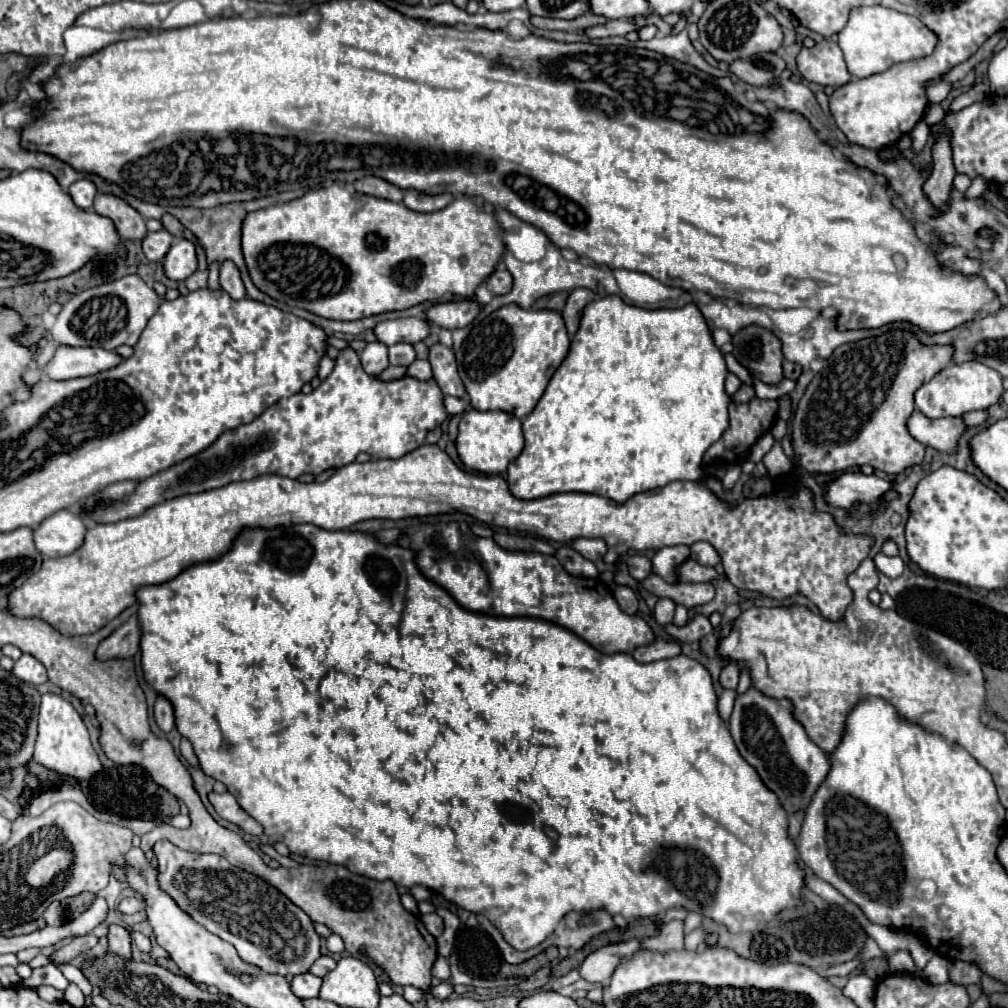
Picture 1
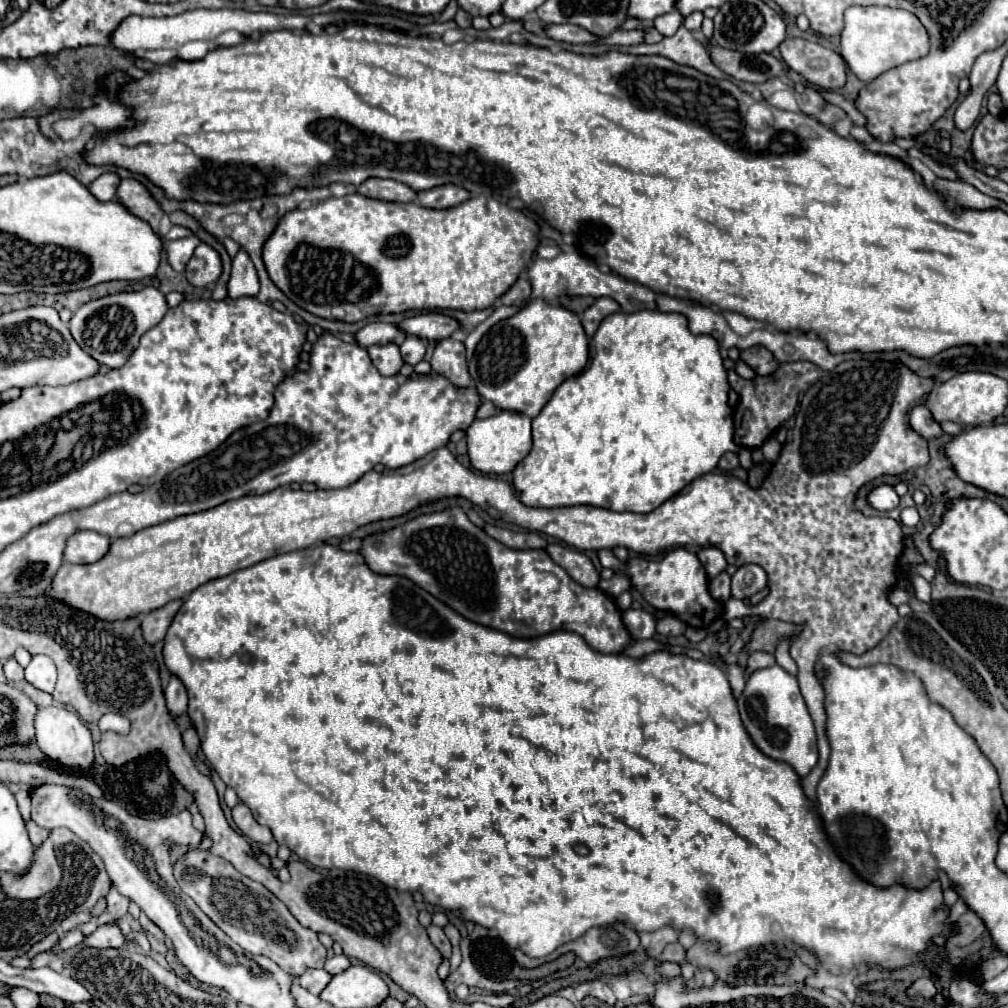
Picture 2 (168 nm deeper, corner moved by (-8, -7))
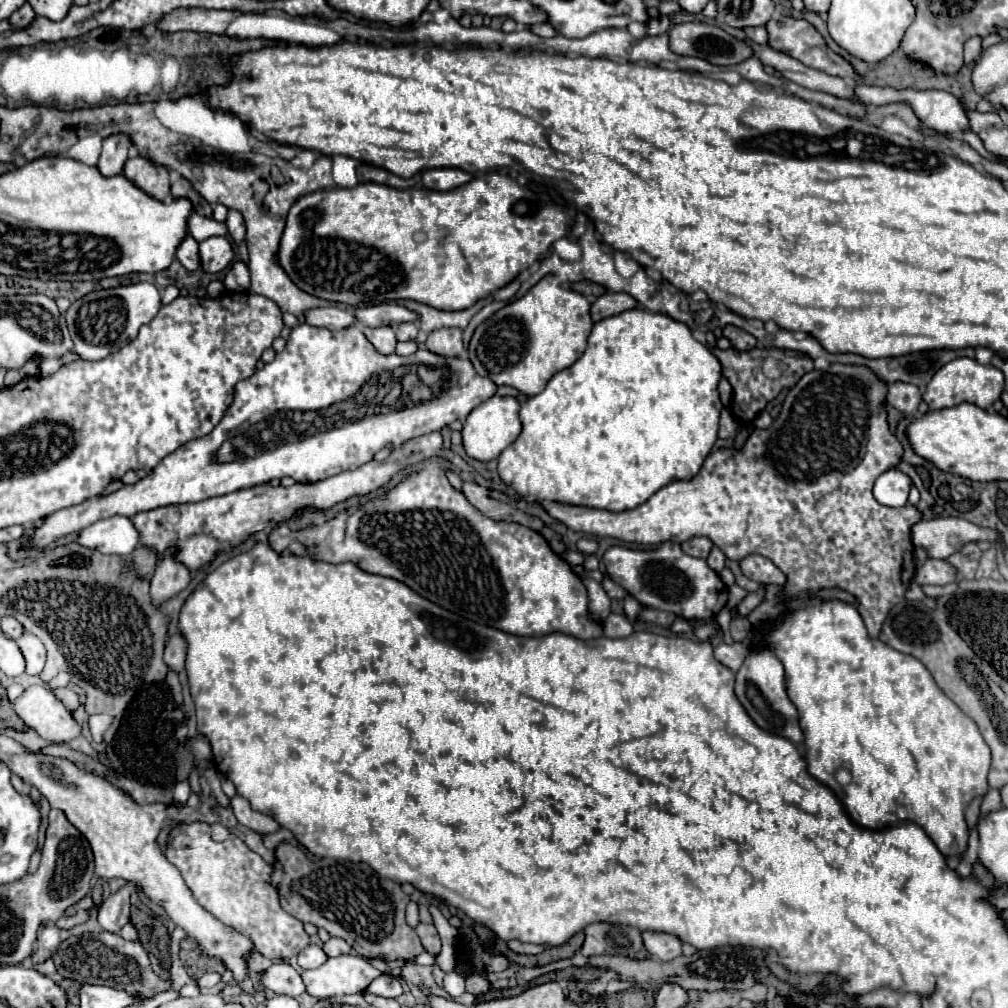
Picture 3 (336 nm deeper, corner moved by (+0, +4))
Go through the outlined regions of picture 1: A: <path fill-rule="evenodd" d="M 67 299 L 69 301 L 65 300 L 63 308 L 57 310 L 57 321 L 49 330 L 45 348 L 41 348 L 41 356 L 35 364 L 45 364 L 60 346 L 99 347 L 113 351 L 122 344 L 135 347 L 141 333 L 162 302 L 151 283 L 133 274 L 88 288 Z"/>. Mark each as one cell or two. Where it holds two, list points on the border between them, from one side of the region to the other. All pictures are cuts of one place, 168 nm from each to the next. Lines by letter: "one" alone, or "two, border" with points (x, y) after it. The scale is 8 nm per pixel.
A: one

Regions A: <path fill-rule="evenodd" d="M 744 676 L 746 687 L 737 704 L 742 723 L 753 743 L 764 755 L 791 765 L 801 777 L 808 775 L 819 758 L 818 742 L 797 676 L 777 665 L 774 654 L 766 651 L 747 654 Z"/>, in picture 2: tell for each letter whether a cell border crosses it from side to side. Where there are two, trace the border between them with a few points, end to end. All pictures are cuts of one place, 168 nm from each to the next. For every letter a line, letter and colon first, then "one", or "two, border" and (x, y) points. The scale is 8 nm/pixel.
A: two, border (776, 664), (756, 668), (747, 678)

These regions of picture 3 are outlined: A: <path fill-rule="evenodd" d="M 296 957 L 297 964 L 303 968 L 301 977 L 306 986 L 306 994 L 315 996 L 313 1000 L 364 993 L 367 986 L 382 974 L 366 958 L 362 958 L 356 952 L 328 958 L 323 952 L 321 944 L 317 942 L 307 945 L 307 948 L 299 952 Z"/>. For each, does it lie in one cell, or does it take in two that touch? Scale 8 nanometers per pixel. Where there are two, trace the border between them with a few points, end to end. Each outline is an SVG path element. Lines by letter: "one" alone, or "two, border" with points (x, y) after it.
A: two, border (328, 959), (318, 967), (303, 971)

